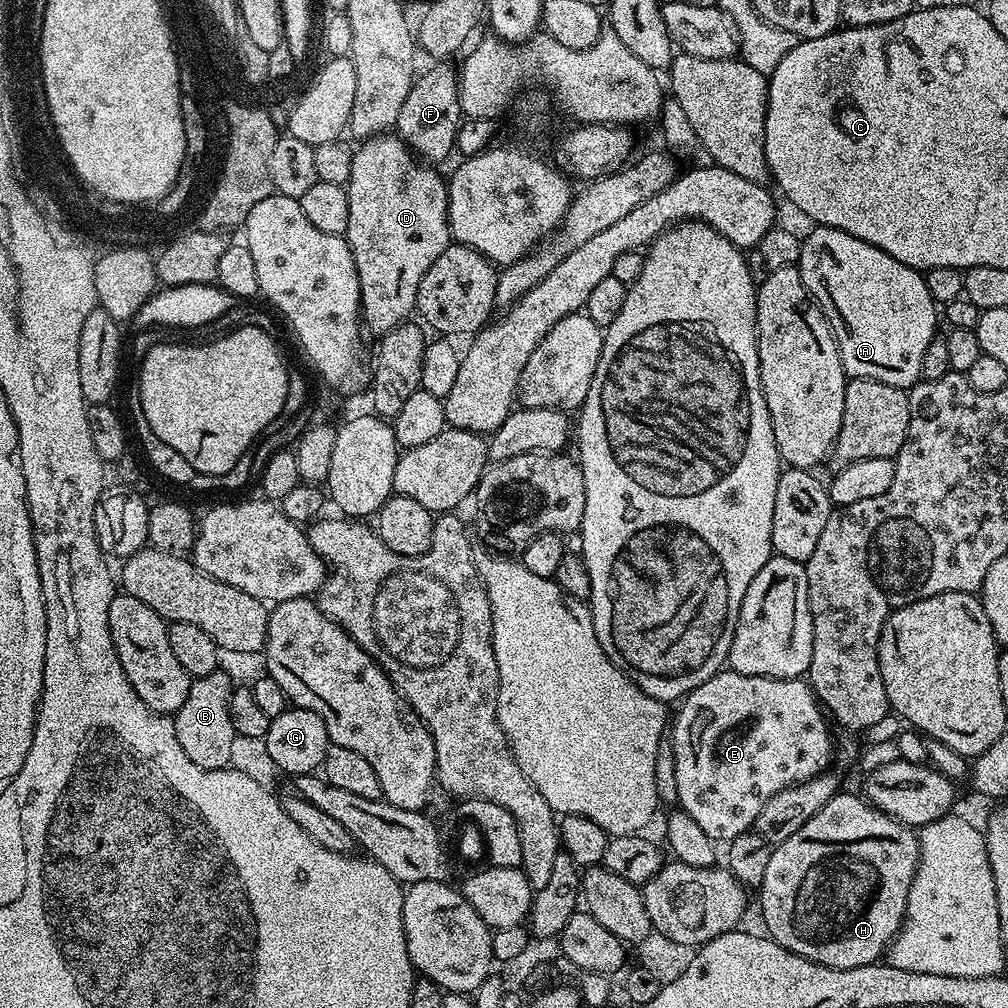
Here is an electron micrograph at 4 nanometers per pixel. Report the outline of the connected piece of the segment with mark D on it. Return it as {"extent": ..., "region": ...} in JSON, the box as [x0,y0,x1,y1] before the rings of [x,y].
{"extent":[346,134,450,334],"region":[[[381,134],[379,136],[369,136],[363,141],[361,148],[357,147],[354,151],[354,167],[350,170],[350,178],[347,182],[348,201],[350,202],[350,226],[346,233],[346,239],[352,257],[354,258],[354,266],[358,270],[358,282],[360,283],[360,314],[362,324],[365,329],[368,328],[375,334],[383,334],[390,331],[391,328],[397,328],[399,324],[405,323],[409,319],[408,315],[416,312],[416,295],[418,294],[418,286],[422,282],[422,278],[426,274],[426,270],[430,270],[430,266],[434,262],[434,258],[438,258],[438,254],[442,254],[442,250],[446,250],[450,243],[450,233],[448,231],[448,185],[445,177],[439,176],[435,172],[435,167],[425,166],[414,155],[411,148],[395,134]]]}

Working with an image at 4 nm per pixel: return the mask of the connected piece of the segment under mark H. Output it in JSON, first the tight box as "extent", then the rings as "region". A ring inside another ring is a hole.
{"extent":[758,790,920,968],"region":[[[847,790],[841,791],[834,798],[830,798],[830,802],[826,802],[826,806],[822,806],[822,810],[818,810],[818,814],[814,814],[814,818],[810,818],[810,822],[806,822],[806,826],[802,826],[802,830],[790,834],[790,838],[786,838],[786,842],[773,847],[768,863],[768,873],[766,878],[762,878],[758,889],[760,912],[768,919],[767,935],[774,938],[776,943],[784,945],[786,950],[827,968],[861,968],[879,961],[902,926],[906,914],[906,897],[910,894],[910,886],[916,877],[916,867],[919,861],[920,841],[914,838],[909,825],[880,812],[873,804],[869,804],[863,795],[851,796]]]}

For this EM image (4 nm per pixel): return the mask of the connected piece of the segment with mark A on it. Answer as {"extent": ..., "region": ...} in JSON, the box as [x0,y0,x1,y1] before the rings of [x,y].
{"extent":[798,226,938,388],"region":[[[823,226],[811,230],[813,232],[808,237],[805,235],[801,239],[798,267],[809,296],[819,304],[832,328],[845,373],[852,378],[886,382],[895,388],[911,388],[921,379],[922,354],[938,334],[938,305],[934,298],[930,298],[923,275],[898,262],[898,258],[890,258],[886,250],[878,250],[878,246],[862,242],[862,238],[854,238],[854,234],[846,234],[846,230]]]}

